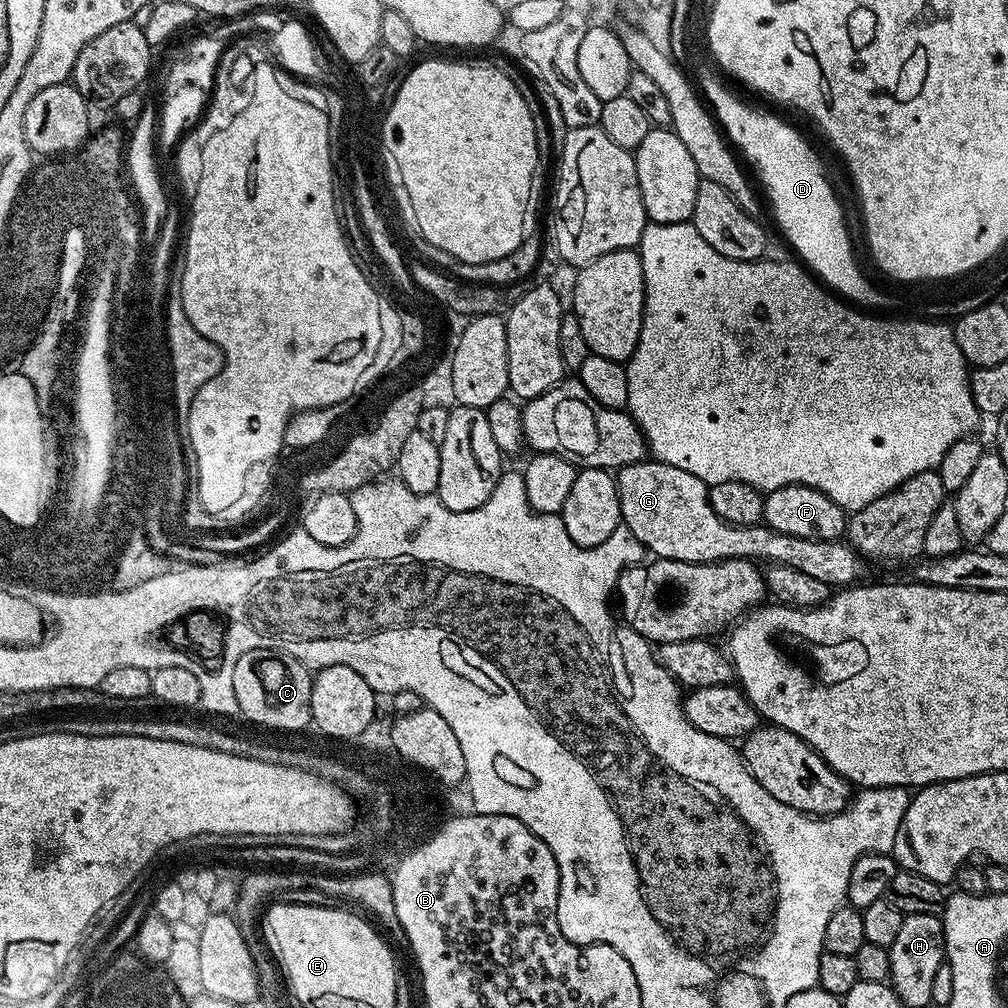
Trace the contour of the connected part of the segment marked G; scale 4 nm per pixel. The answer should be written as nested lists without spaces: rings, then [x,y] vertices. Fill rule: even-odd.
[[[645,458],[619,469],[615,477],[623,527],[631,530],[634,538],[638,538],[638,542],[642,542],[653,557],[695,564],[716,564],[719,560],[751,560],[753,562],[768,560],[769,565],[781,564],[790,566],[794,570],[802,570],[802,574],[811,574],[830,586],[852,586],[865,579],[865,557],[843,539],[794,538],[790,534],[780,534],[778,530],[769,528],[763,522],[754,526],[734,526],[730,522],[722,522],[722,518],[714,514],[714,506],[710,506],[708,497],[710,485],[702,482],[702,478],[694,478],[694,474],[686,474],[686,470],[678,470],[678,466],[670,466],[655,458]]]

